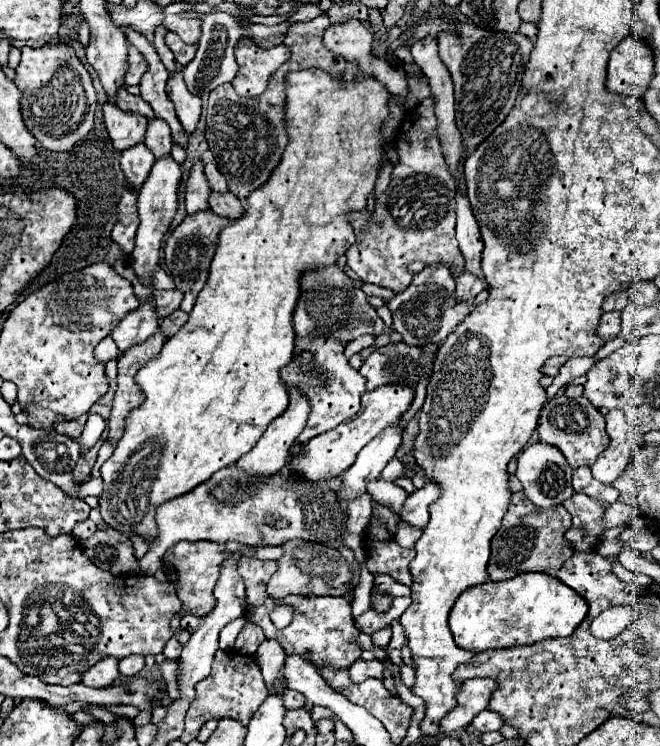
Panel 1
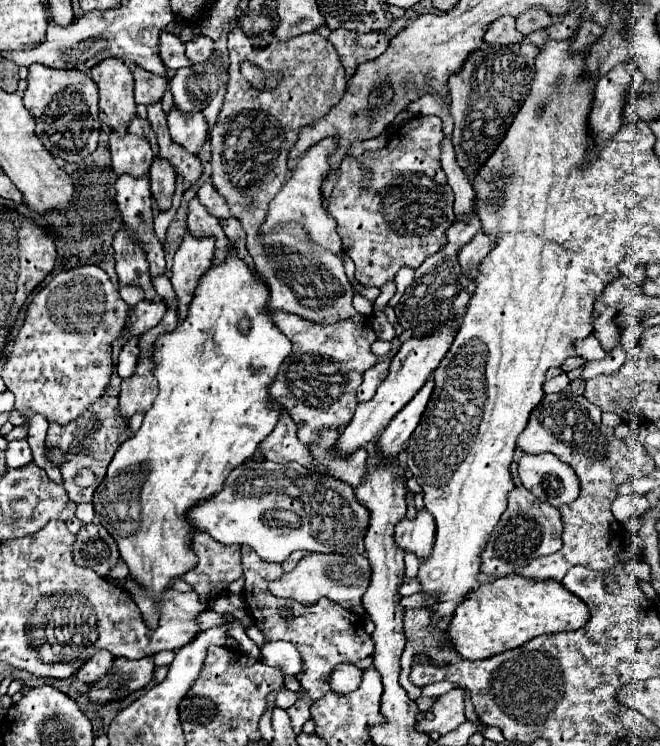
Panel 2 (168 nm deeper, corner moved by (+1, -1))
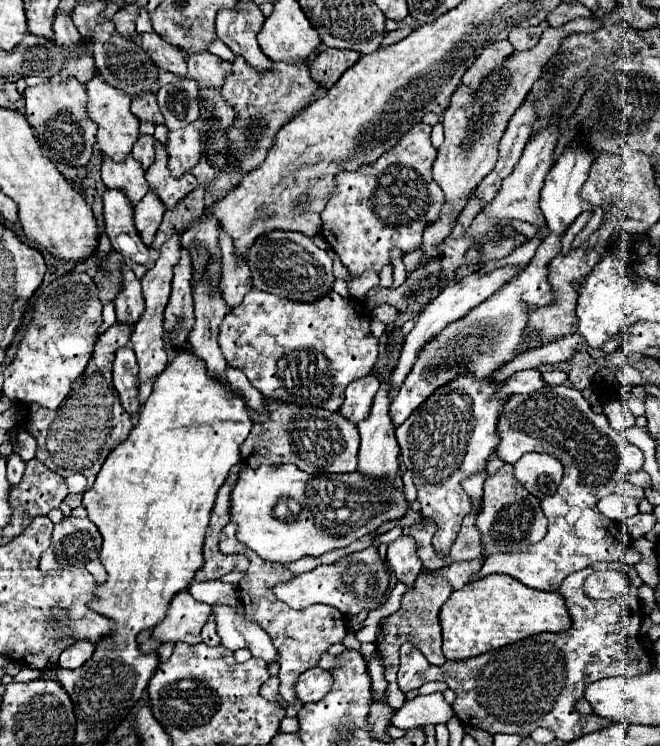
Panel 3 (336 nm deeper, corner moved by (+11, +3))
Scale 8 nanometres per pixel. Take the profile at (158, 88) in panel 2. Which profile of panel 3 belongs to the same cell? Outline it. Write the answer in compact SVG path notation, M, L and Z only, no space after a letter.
M141 92L139 96L133 98L131 102L131 112L145 122L153 122L153 124L163 124L163 116L159 112L157 106L157 98L153 92Z

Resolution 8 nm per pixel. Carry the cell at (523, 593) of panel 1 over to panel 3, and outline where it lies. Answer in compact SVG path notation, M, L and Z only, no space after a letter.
M491 574L485 578L465 584L461 590L453 590L451 598L441 608L441 630L443 630L443 654L449 660L465 660L485 654L489 650L497 650L501 646L513 644L517 640L529 638L539 632L565 632L571 626L571 616L565 606L565 598L561 592L541 592L533 590L519 580L513 580L505 574Z

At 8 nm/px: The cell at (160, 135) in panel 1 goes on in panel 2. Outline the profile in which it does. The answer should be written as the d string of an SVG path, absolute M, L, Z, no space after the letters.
M155 158L151 166L151 192L155 204L159 204L159 212L167 212L171 208L171 198L175 192L175 170L167 160Z

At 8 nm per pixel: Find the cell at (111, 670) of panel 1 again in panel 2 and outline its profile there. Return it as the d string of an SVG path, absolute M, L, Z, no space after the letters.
M99 650L99 652L95 652L95 654L79 668L79 672L77 672L75 676L77 676L81 682L85 682L85 684L93 684L95 680L99 680L99 678L111 668L111 662L113 662L111 652Z

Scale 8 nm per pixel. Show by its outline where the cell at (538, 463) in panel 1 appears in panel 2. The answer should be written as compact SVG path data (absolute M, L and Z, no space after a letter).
M525 454L519 460L521 484L533 492L541 502L549 502L559 508L559 504L573 502L579 496L579 480L555 454Z

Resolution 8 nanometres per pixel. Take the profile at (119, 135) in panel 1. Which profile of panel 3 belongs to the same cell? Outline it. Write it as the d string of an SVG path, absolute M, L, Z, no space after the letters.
M105 156L103 166L101 166L101 180L105 182L107 188L125 190L129 200L133 202L133 206L149 190L147 180L145 180L145 170L143 170L141 162L137 162L133 156L127 156L121 162L115 162Z

